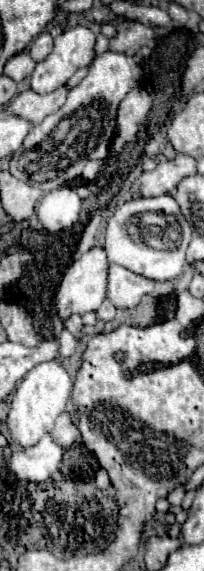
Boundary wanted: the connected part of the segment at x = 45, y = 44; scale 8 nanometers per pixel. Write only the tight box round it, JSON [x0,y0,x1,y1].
[28,32,52,62]

